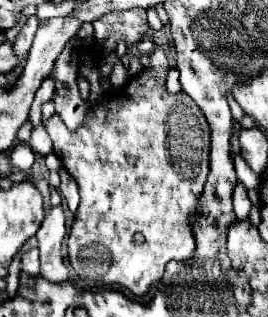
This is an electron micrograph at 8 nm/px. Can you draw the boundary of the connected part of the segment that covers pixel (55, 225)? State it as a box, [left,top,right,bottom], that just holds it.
[37,208,69,282]

